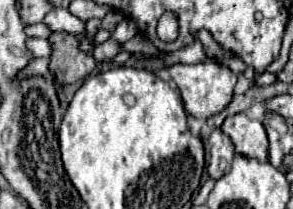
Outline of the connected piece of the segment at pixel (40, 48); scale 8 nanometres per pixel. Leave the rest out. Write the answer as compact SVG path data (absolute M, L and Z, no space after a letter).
M33 38L33 40L27 40L27 50L31 52L33 58L43 58L43 56L51 54L51 44L47 40Z

